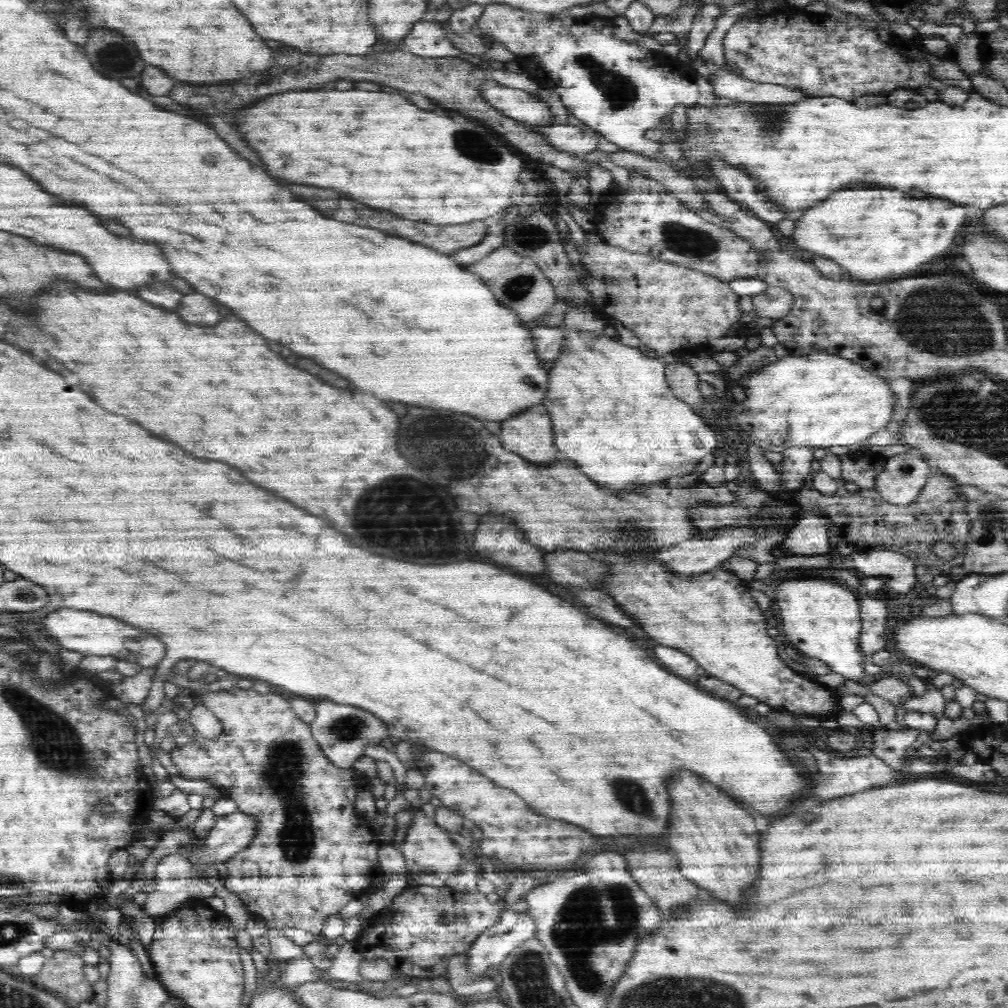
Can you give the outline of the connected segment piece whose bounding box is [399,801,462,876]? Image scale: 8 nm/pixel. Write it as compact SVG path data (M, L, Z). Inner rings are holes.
M406 802L403 810L410 810L412 812L412 822L406 830L406 836L399 845L400 850L407 862L408 871L414 870L424 871L426 873L433 873L438 875L438 872L448 872L448 870L456 870L458 864L462 864L462 847L456 844L450 838L450 831L440 828L437 823L428 818L420 806Z

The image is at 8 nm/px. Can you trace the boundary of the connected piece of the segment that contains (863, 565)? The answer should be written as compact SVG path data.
M892 550L854 552L844 557L845 570L860 570L868 576L882 578L892 594L906 594L917 583L916 559Z

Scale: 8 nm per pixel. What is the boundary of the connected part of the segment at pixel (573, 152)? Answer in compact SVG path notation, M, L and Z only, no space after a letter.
M528 125L529 130L541 136L552 150L568 156L582 157L590 152L598 143L598 133L591 129L577 126Z

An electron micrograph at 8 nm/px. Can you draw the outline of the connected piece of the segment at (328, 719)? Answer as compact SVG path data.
M322 699L320 704L316 702L316 711L317 717L309 724L311 733L324 758L336 768L350 768L358 755L364 755L366 744L380 744L387 736L383 724L360 708Z

